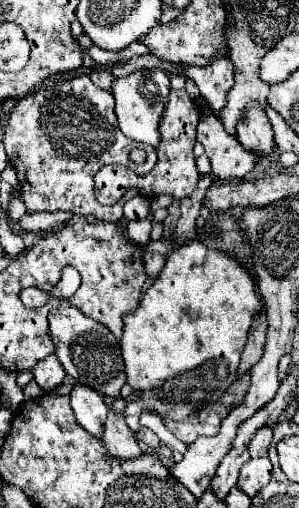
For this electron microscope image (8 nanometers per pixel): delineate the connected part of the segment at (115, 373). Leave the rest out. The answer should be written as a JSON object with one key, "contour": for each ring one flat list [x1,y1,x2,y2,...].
{"contour":[[76,307,52,309,52,313,48,313,48,323,50,337,56,345,56,357,60,359,66,373,74,377,80,385,90,385,102,395,120,395,120,389,126,383,126,367,118,339,104,325,82,315]]}

